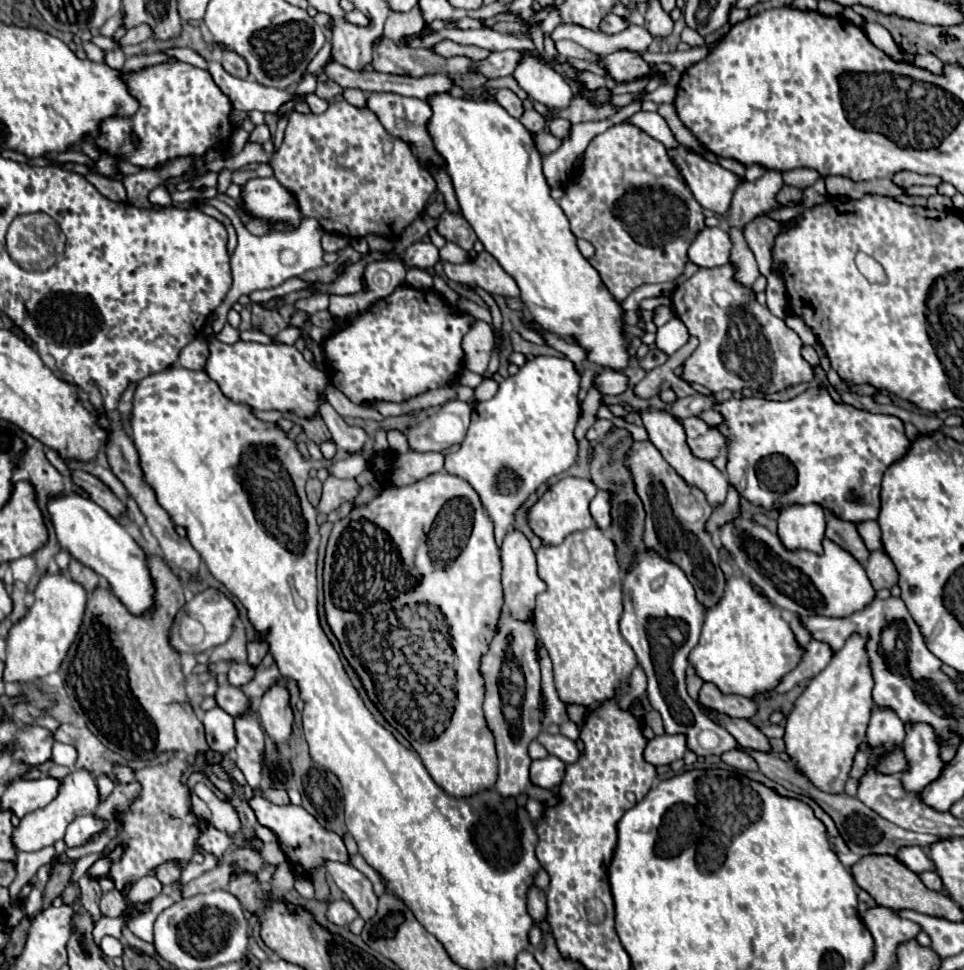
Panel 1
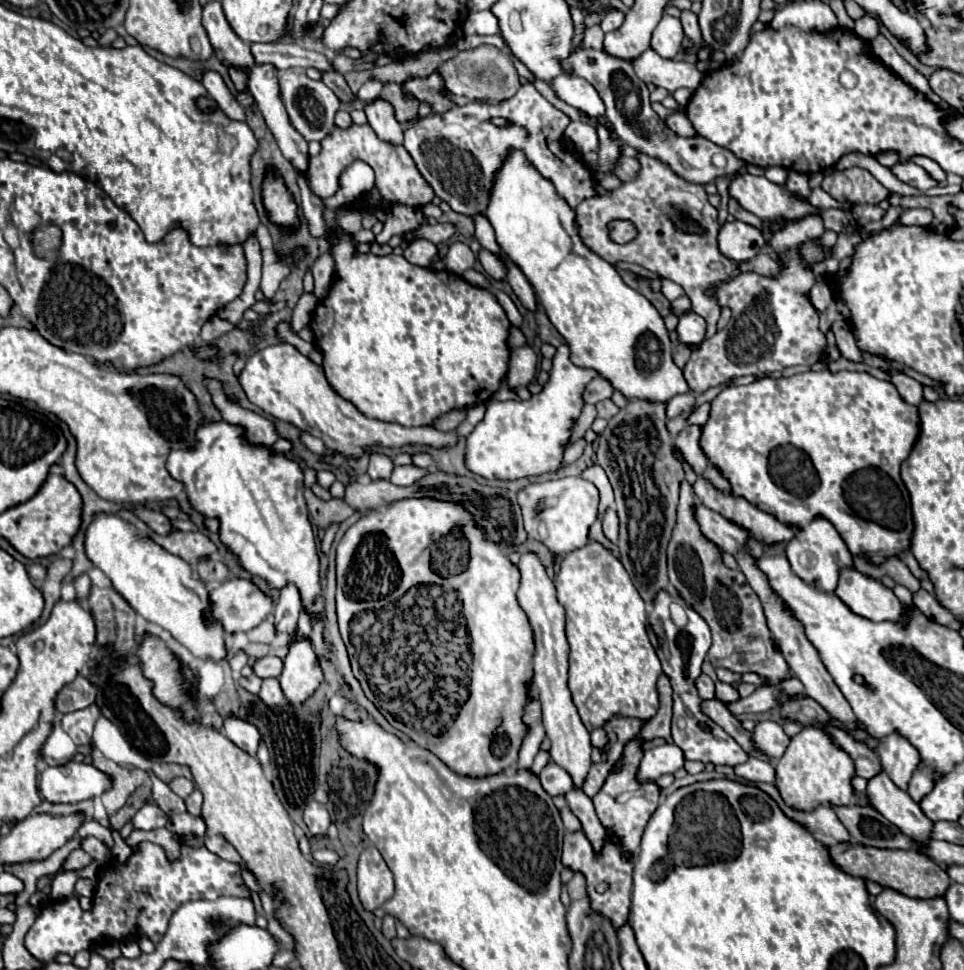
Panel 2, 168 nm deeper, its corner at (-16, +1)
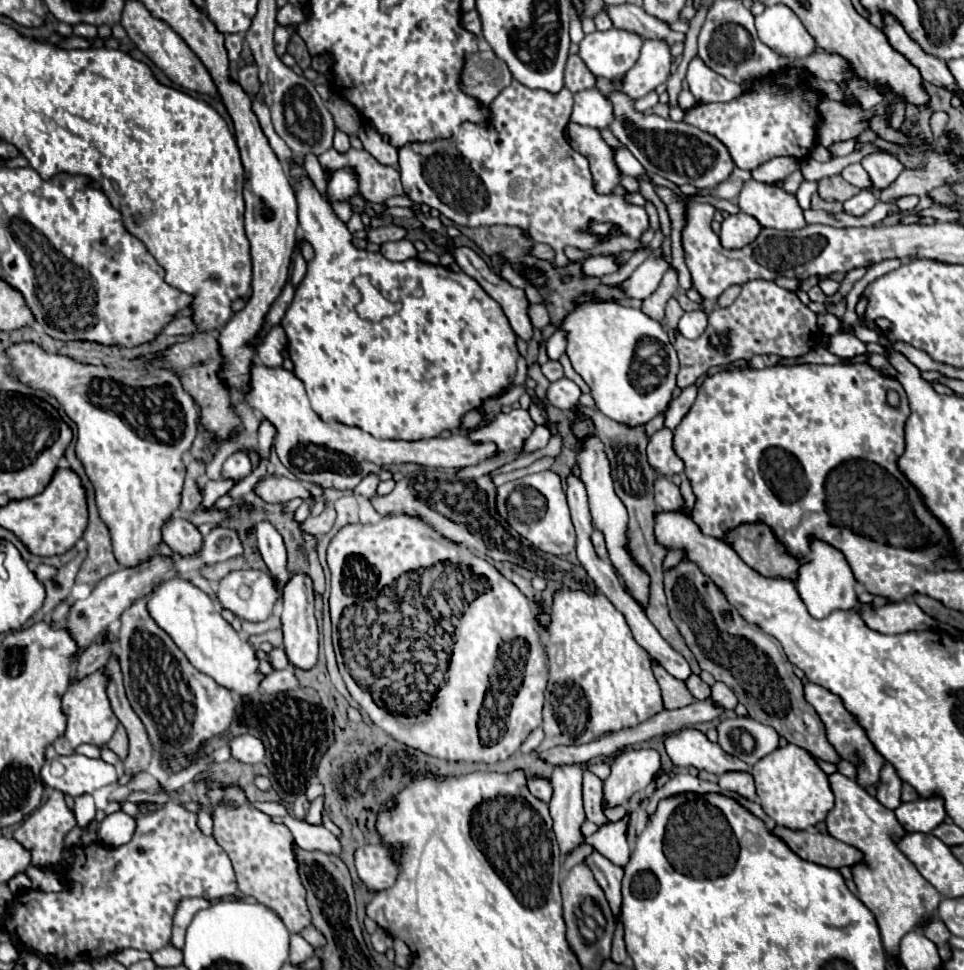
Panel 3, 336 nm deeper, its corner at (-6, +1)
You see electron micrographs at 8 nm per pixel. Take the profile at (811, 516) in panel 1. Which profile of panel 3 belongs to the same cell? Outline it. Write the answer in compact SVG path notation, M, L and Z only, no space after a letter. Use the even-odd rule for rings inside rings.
M812 540L812 560L808 564L800 566L798 582L796 582L796 590L798 590L800 598L804 600L808 612L814 618L826 618L834 610L854 610L858 604L854 584L856 584L854 574L848 566L846 558L842 556L842 552L838 552L836 548L832 548L826 542Z

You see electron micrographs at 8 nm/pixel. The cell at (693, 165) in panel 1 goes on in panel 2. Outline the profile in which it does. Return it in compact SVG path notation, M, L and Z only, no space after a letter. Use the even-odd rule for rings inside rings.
M790 172L786 186L780 184L772 184L768 178L764 176L752 176L752 174L732 174L730 176L730 186L728 186L728 196L734 198L744 210L756 214L762 220L778 220L778 218L802 218L804 214L812 214L816 208L812 208L810 204L802 202L800 198L810 196L810 186L808 186L808 176L800 174L800 172Z

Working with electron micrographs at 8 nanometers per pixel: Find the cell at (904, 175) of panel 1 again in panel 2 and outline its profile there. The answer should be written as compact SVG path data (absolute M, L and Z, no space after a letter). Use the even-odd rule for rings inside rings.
M906 162L906 164L894 164L892 172L906 184L918 188L920 192L926 192L932 186L938 186L938 180L934 180L924 168L916 166L914 162Z

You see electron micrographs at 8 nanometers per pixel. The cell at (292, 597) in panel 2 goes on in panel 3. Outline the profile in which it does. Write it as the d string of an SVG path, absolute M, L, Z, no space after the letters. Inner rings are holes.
M260 520L256 524L256 530L258 530L258 550L264 562L268 564L270 574L276 578L278 588L282 590L290 578L290 572L286 570L286 548L282 542L282 536L268 520Z

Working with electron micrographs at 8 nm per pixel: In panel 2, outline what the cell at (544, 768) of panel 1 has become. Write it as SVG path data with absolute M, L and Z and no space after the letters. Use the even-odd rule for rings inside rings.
M552 760L540 772L540 782L542 782L542 788L550 796L560 796L560 794L566 794L574 788L570 774L562 766L556 766L556 762L552 762Z

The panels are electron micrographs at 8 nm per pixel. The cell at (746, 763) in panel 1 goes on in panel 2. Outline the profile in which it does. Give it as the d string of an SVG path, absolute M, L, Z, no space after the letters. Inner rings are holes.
M748 758L748 762L744 764L738 764L734 768L736 776L748 780L748 782L774 782L776 780L776 770L772 764L768 762L762 762L758 758Z

